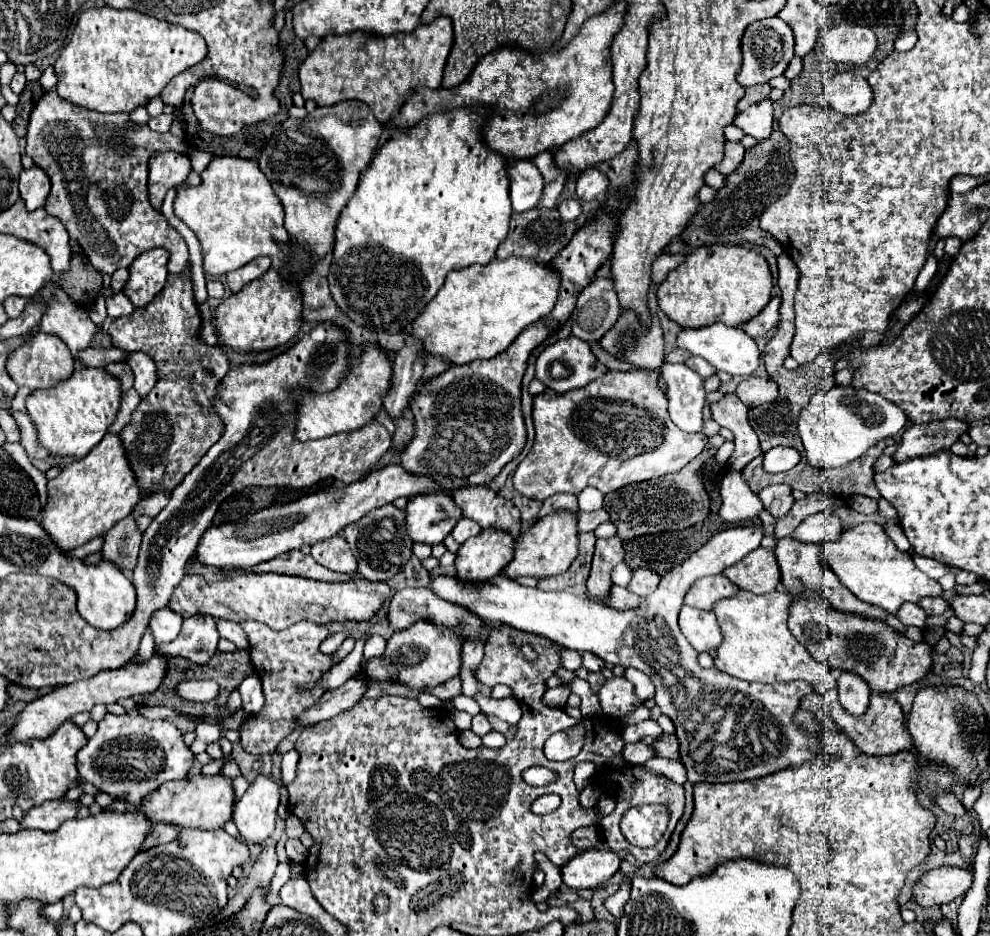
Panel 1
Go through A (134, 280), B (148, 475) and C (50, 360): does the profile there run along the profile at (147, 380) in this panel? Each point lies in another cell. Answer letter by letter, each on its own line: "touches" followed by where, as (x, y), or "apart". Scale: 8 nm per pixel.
A: apart
B: touches (155, 366)
C: apart

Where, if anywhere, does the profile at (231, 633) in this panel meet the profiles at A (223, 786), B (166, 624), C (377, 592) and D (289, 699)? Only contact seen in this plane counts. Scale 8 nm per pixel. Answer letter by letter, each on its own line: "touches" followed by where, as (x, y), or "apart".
A: apart
B: apart
C: touches (229, 620)
D: touches (246, 634)

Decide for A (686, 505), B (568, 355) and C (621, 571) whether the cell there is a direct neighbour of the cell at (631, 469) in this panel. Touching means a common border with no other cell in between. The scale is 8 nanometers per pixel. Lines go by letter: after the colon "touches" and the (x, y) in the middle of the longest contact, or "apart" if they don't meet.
A: touches (663, 475)
B: touches (576, 388)
C: apart

